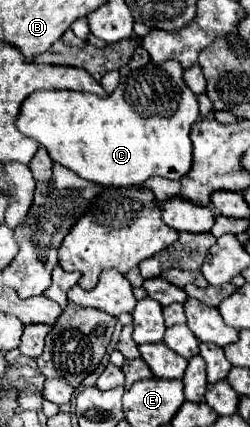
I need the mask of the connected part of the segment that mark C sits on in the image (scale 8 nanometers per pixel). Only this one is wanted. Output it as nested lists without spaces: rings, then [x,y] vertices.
[[[148,62],[126,78],[122,76],[116,90],[106,98],[70,90],[36,90],[22,102],[16,128],[46,146],[54,162],[100,186],[138,186],[152,176],[178,180],[192,166],[190,128],[198,120],[198,98],[184,84],[182,74],[178,62],[162,62],[162,66]]]

